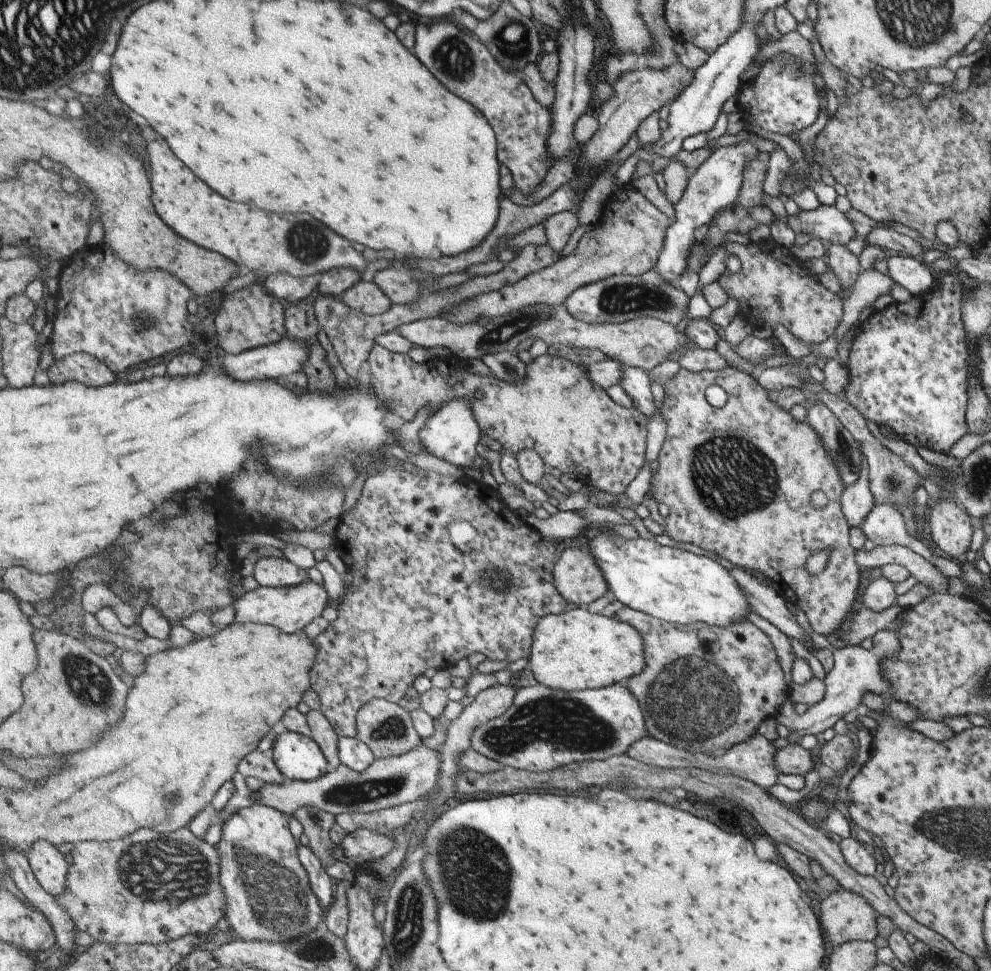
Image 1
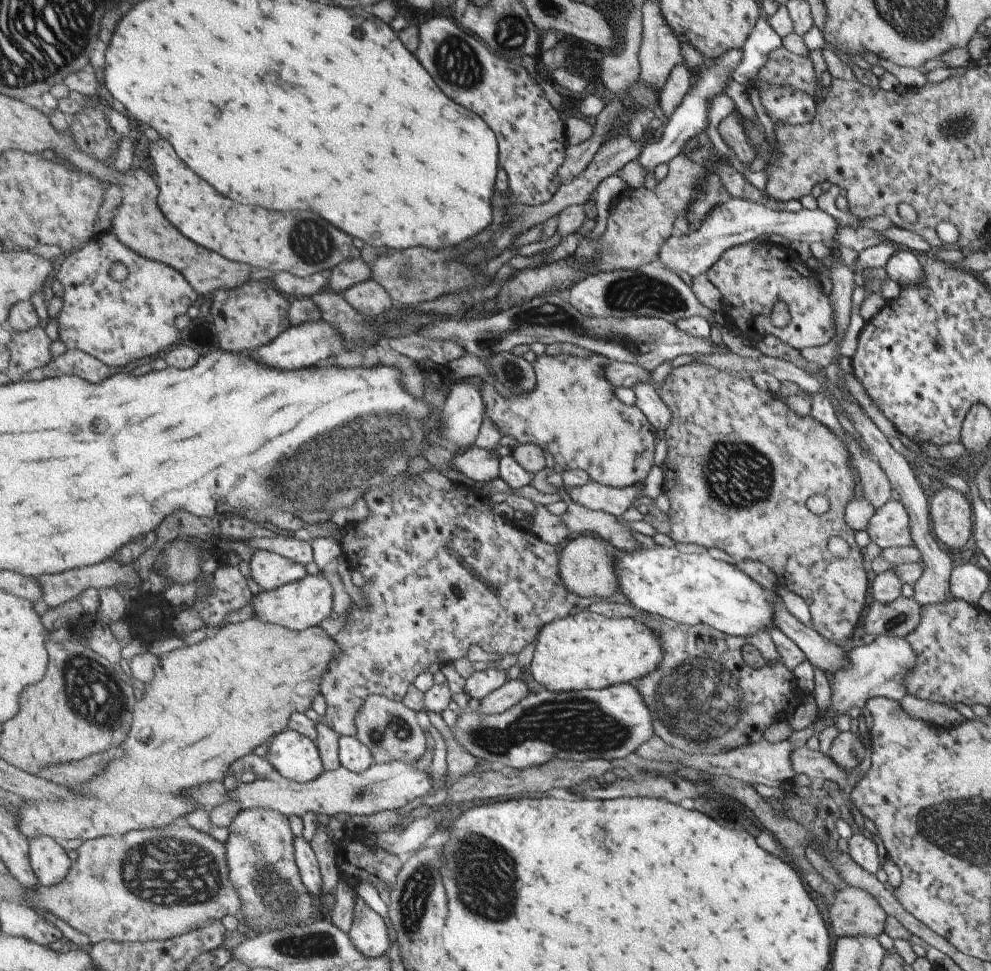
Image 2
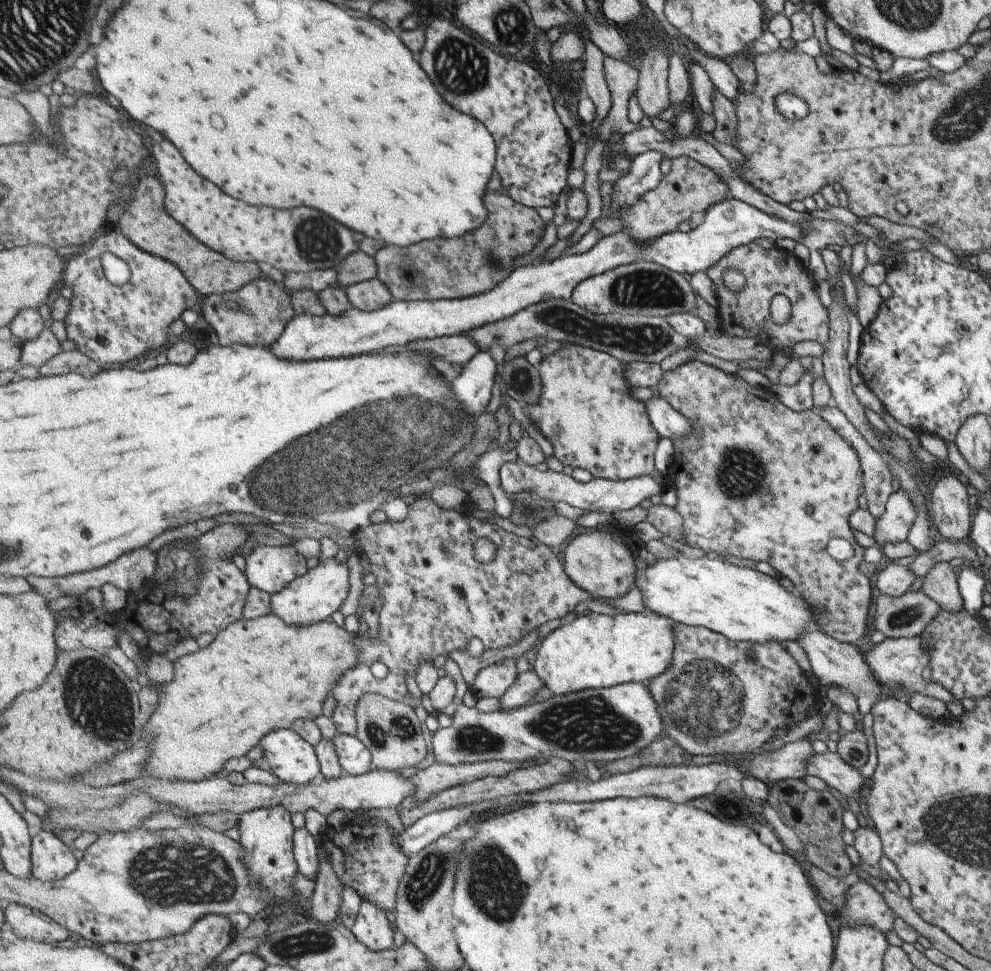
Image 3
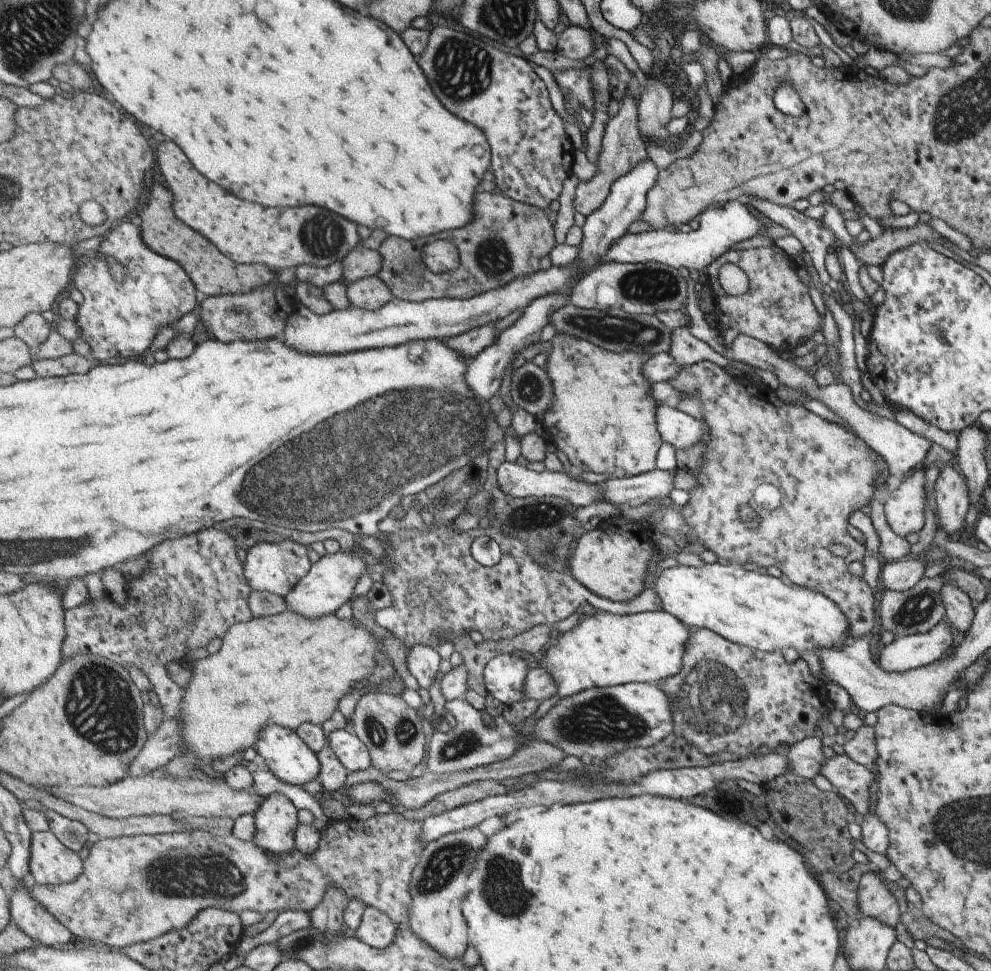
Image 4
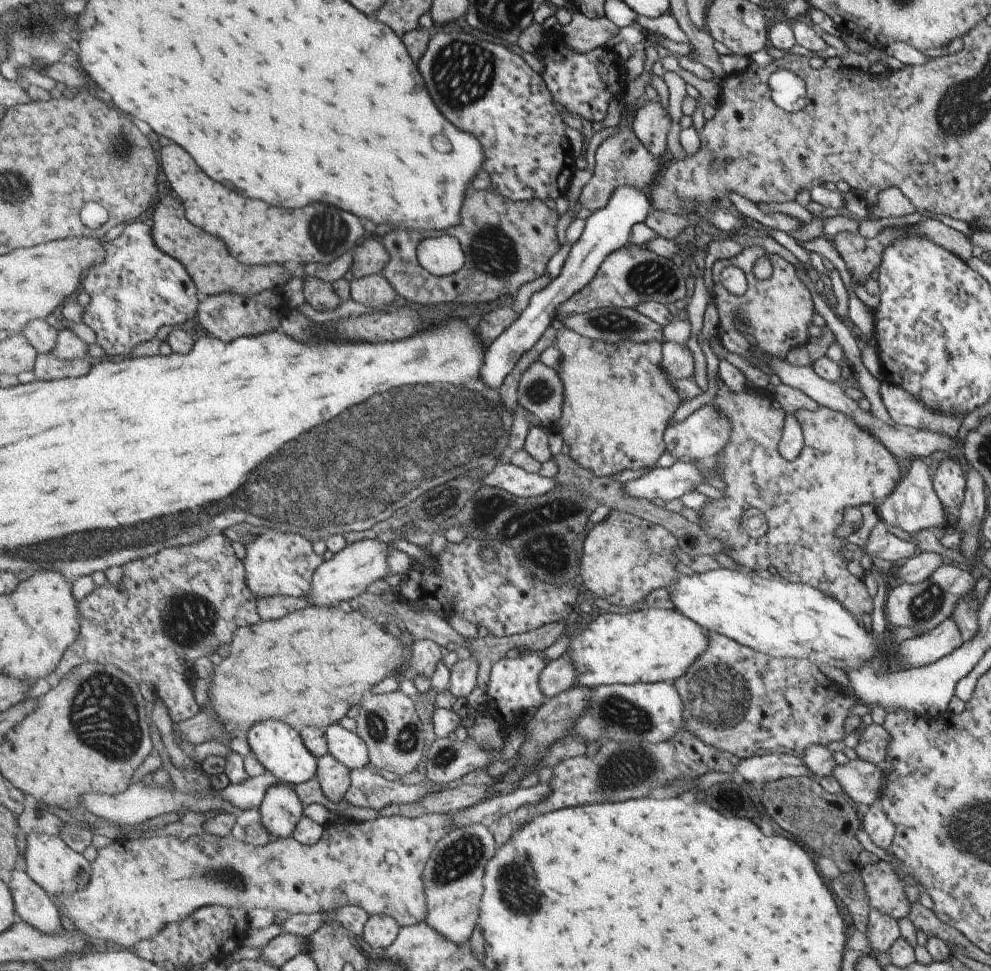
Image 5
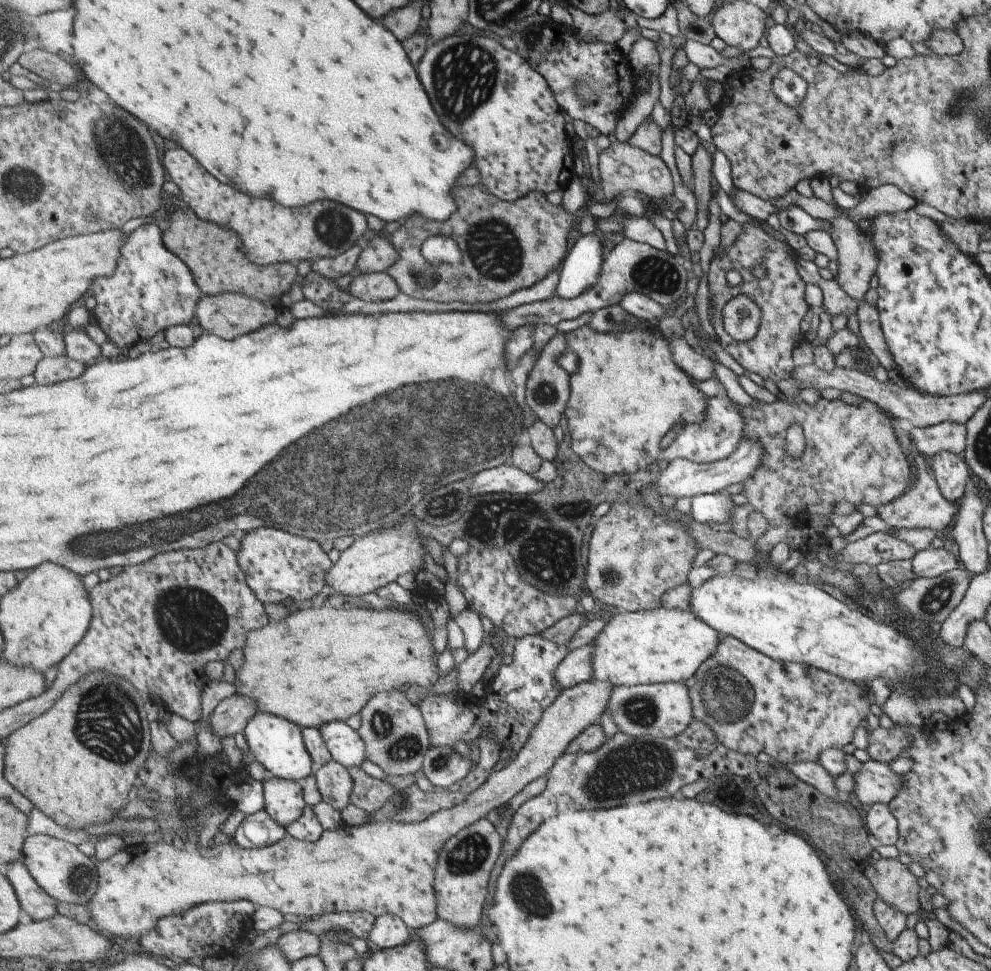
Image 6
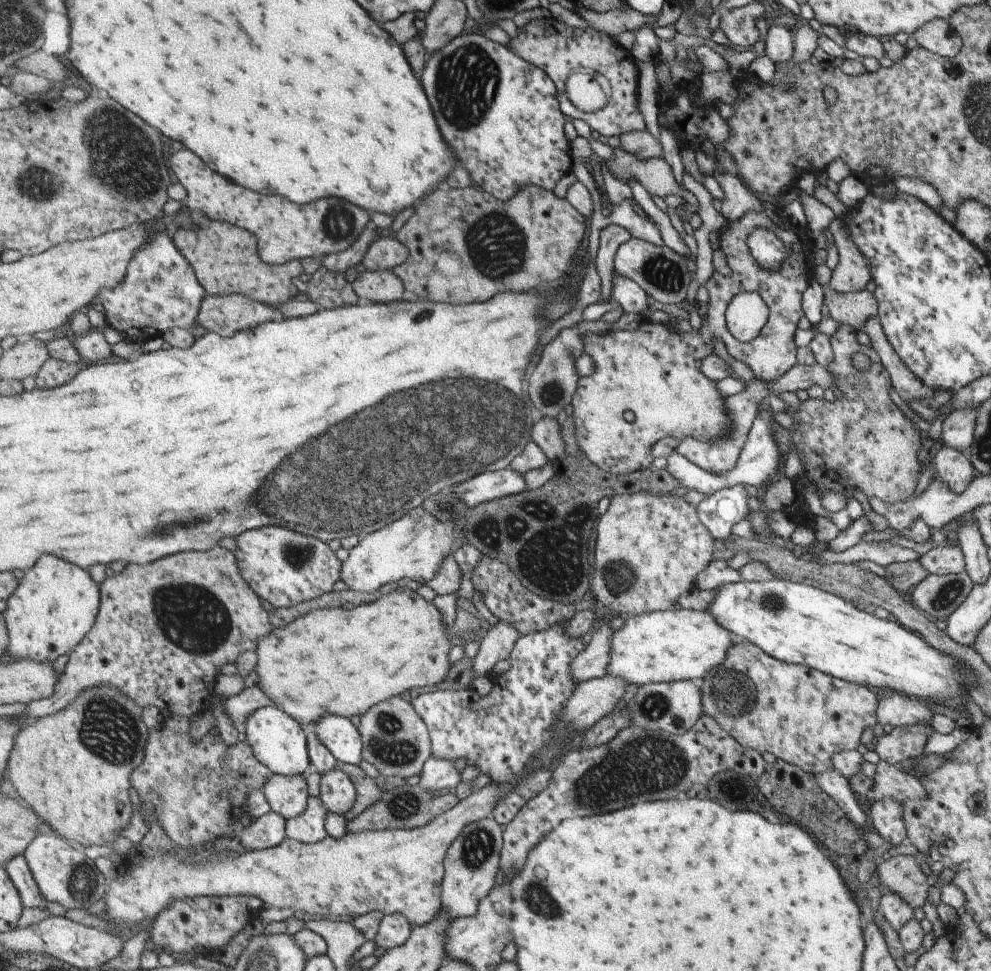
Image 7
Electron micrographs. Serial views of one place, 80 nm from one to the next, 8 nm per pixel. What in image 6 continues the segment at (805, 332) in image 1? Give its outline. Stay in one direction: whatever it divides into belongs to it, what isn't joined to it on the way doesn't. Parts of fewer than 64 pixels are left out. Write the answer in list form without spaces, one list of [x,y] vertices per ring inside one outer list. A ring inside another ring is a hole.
[[[753,218],[741,224],[741,232],[735,237],[731,246],[726,248],[722,257],[707,260],[708,275],[703,288],[710,295],[712,309],[710,324],[721,348],[744,370],[776,383],[778,380],[790,378],[791,371],[795,367],[792,361],[792,350],[799,341],[805,340],[799,331],[799,322],[803,320],[809,307],[804,301],[806,284],[799,277],[795,263],[792,261],[792,256],[795,257],[793,250],[785,241],[771,238],[759,224],[759,220]],[[756,264],[761,264],[765,268],[765,275],[762,278],[756,278],[751,273]],[[728,270],[738,272],[741,277],[741,282],[736,287],[726,281],[725,273]],[[738,294],[750,296],[761,310],[757,332],[751,340],[745,342],[733,340],[722,325],[724,304]]]

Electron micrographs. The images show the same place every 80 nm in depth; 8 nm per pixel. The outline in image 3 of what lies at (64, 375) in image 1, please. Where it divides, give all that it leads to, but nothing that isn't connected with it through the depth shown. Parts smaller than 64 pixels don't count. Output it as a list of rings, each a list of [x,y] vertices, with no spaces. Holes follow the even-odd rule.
[[[81,350],[63,351],[54,356],[39,368],[39,373],[43,377],[55,375],[66,375],[69,373],[81,373],[83,376],[92,377],[103,371],[104,366],[92,357],[87,356]]]

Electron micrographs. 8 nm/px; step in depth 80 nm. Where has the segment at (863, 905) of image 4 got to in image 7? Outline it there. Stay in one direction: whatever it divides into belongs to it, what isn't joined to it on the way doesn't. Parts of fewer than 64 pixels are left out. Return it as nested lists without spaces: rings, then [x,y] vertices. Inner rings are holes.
[[[896,855],[888,860],[879,862],[873,873],[876,874],[875,880],[879,884],[879,888],[883,891],[896,892],[911,907],[921,907],[927,896],[927,877],[923,875],[923,870],[919,865],[920,857],[918,855]]]

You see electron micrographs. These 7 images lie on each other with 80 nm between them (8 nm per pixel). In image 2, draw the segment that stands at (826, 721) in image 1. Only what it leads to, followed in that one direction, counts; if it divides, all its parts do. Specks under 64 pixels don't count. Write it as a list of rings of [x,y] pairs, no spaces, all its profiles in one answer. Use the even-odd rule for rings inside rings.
[[[876,635],[870,644],[857,646],[846,652],[846,657],[850,660],[850,666],[832,674],[830,708],[825,715],[817,711],[813,723],[816,723],[819,717],[826,718],[832,714],[845,713],[848,708],[861,709],[865,701],[871,697],[888,698],[898,702],[907,695],[903,679],[916,665],[916,654],[905,637]]]

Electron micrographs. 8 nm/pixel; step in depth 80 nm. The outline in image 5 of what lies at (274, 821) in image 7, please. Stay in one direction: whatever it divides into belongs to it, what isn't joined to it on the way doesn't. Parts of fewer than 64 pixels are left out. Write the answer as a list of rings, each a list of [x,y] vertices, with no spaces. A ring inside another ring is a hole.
[[[260,807],[241,812],[232,834],[245,844],[265,846],[274,838],[274,834],[263,824]]]

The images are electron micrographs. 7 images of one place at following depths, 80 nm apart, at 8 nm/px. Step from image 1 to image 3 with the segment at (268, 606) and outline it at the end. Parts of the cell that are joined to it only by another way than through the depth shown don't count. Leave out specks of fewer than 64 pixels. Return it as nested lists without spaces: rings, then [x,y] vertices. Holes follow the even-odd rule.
[[[337,558],[322,560],[308,574],[296,578],[286,589],[272,595],[272,612],[290,625],[312,625],[330,620],[349,596],[349,566]]]

